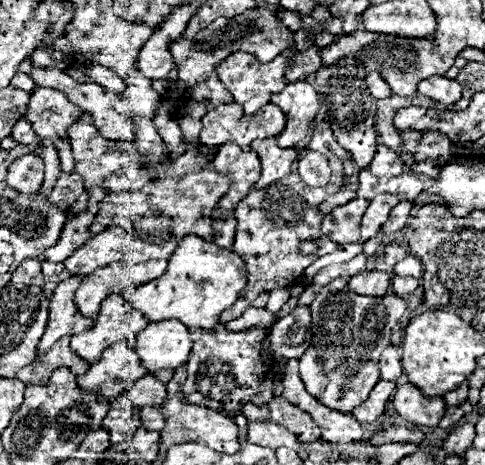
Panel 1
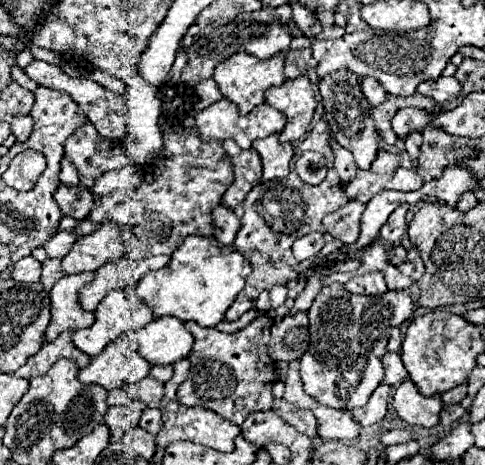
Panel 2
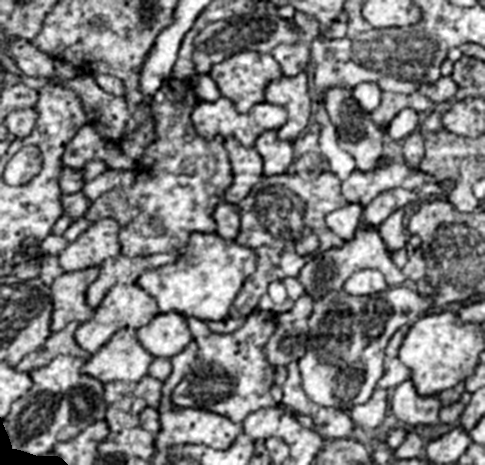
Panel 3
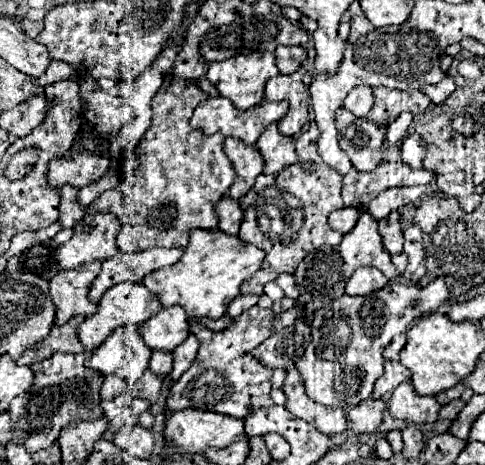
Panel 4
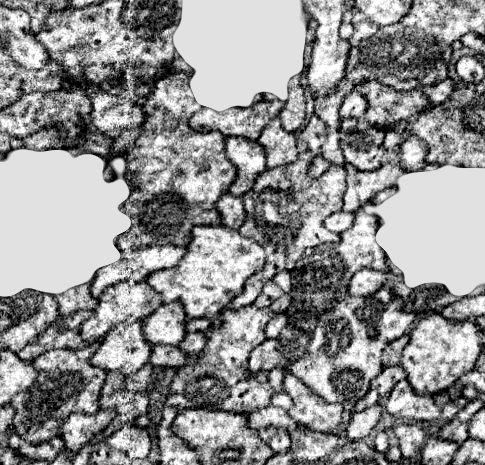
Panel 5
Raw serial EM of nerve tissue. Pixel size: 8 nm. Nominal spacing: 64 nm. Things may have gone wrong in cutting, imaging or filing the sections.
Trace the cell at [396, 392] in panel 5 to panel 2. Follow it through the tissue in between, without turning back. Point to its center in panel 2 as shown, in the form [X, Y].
[419, 411]

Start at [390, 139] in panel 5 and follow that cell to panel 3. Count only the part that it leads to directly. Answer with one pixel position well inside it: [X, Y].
[405, 124]

